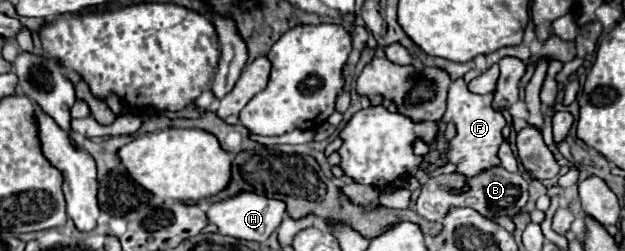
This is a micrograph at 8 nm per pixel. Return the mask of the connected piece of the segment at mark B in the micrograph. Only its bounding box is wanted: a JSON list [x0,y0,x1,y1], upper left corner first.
[414,166,530,222]

